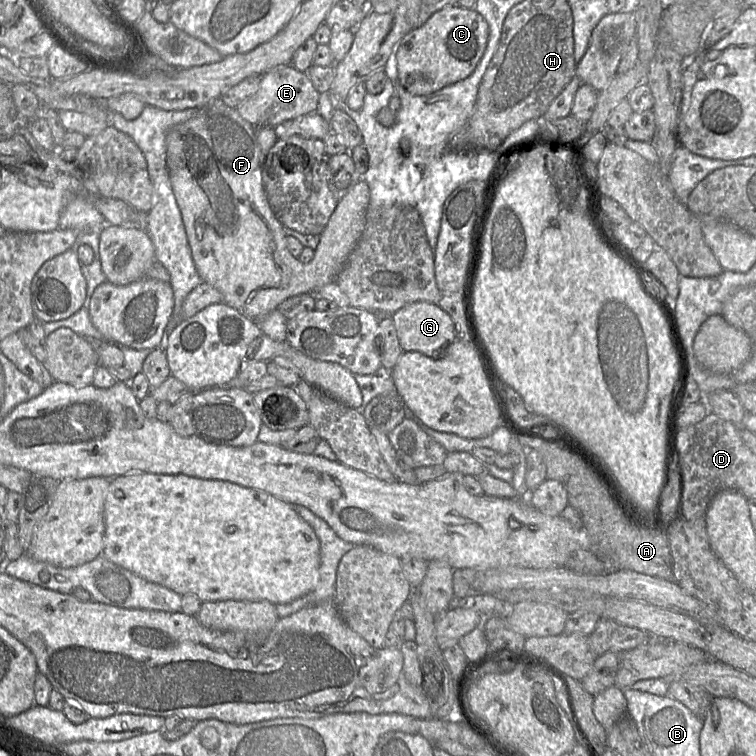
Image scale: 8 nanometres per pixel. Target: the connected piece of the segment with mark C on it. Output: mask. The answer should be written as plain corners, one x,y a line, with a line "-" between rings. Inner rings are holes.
446,5
398,42
396,61
399,83
410,94
421,96
465,79
481,59
488,34
486,20
474,8

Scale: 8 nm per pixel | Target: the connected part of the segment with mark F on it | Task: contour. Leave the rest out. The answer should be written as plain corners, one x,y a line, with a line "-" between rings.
217,98
211,103
199,108
194,117
183,123
174,125
166,134
166,164
168,175
176,203
181,213
196,270
203,282
210,284
220,292
223,303
235,308
242,315
253,321
264,318
268,313
277,309
278,305
287,298
304,293
314,293
326,284
336,282
337,276
343,269
350,254
362,236
366,223
366,213
370,204
370,190
368,184
365,180
359,180
359,182
341,200
338,201
326,227
320,234
320,241
314,250
312,260
303,264
298,260
298,258
294,257
288,251
285,243
286,235
283,232
283,225
275,217
269,206
261,178
262,163
263,157
256,138
256,127
242,118
237,112
236,107
232,108
227,106
220,98

